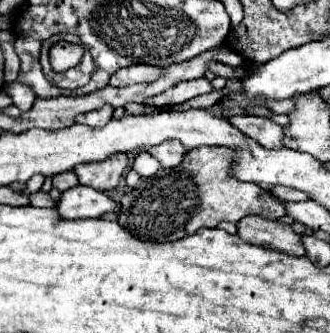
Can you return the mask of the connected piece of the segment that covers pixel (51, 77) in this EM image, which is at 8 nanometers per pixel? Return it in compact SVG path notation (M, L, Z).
M57 34L57 36L51 36L47 42L43 42L43 48L41 48L41 66L43 66L43 72L45 72L45 78L49 82L53 82L57 88L63 88L63 90L77 90L81 86L85 86L91 78L91 72L95 68L93 64L93 58L91 54L85 50L83 52L83 58L81 62L75 66L75 68L69 68L65 72L53 72L51 70L51 64L49 64L49 50L53 44L61 42L61 40L67 40L71 44L79 44L79 38L75 34Z

